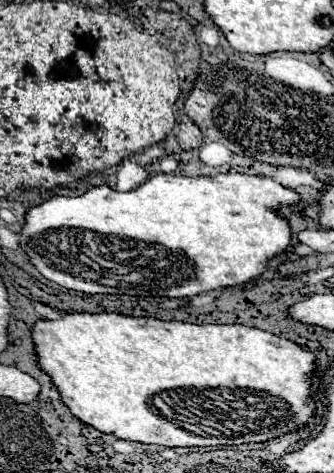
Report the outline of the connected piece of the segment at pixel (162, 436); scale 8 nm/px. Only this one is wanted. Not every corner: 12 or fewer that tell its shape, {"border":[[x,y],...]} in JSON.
{"border":[[70,312],[40,370],[160,446],[304,426],[314,354],[242,324]]}

